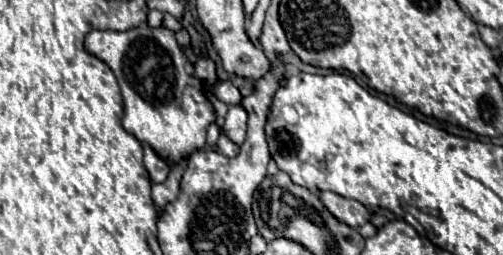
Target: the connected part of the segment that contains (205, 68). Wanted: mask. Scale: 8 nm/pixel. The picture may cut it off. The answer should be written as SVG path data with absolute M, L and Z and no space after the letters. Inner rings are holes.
M199 58L195 63L195 75L204 84L214 84L217 81L216 64L210 58Z

